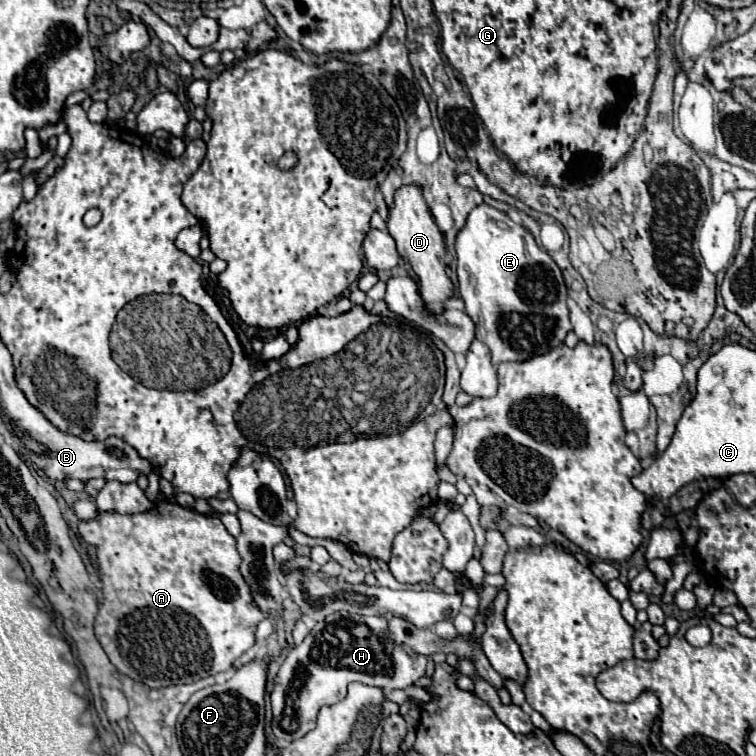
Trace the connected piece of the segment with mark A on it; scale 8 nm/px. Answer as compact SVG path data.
M157 500L151 510L139 512L139 514L123 516L123 514L117 514L117 512L99 512L93 520L79 522L79 534L83 536L83 540L87 544L93 544L97 548L99 578L103 582L103 586L101 586L103 602L99 604L99 614L95 618L95 636L97 636L99 644L103 646L103 650L107 652L109 660L115 664L115 668L121 674L133 678L135 682L143 682L149 688L165 688L165 686L175 686L175 684L189 684L189 682L195 682L197 678L205 678L209 674L213 676L213 674L229 670L233 666L233 662L245 650L249 650L255 644L255 628L265 618L265 612L261 612L261 608L255 604L251 588L245 582L245 578L241 576L241 572L239 572L241 556L237 552L237 542L227 532L227 528L223 526L223 522L219 518L197 514L197 512L177 504L177 502Z

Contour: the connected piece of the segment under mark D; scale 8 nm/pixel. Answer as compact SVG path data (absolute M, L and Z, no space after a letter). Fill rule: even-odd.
M405 186L405 188L401 188L401 192L397 192L395 204L389 210L387 226L389 226L389 234L397 242L397 250L405 262L405 268L409 270L407 274L411 278L415 278L415 282L419 284L419 294L423 298L425 308L431 314L441 314L445 310L445 302L453 296L453 282L445 274L447 264L445 264L443 234L439 232L433 216L429 214L423 192L419 188Z

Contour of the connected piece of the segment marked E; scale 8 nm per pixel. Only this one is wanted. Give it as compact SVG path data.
M481 204L469 214L465 228L457 234L455 252L459 290L465 302L465 312L477 326L477 338L491 348L493 364L499 366L501 362L525 362L533 356L547 354L551 348L565 342L565 336L571 330L567 288L559 266L545 250L535 244L527 228L515 224L507 214Z

